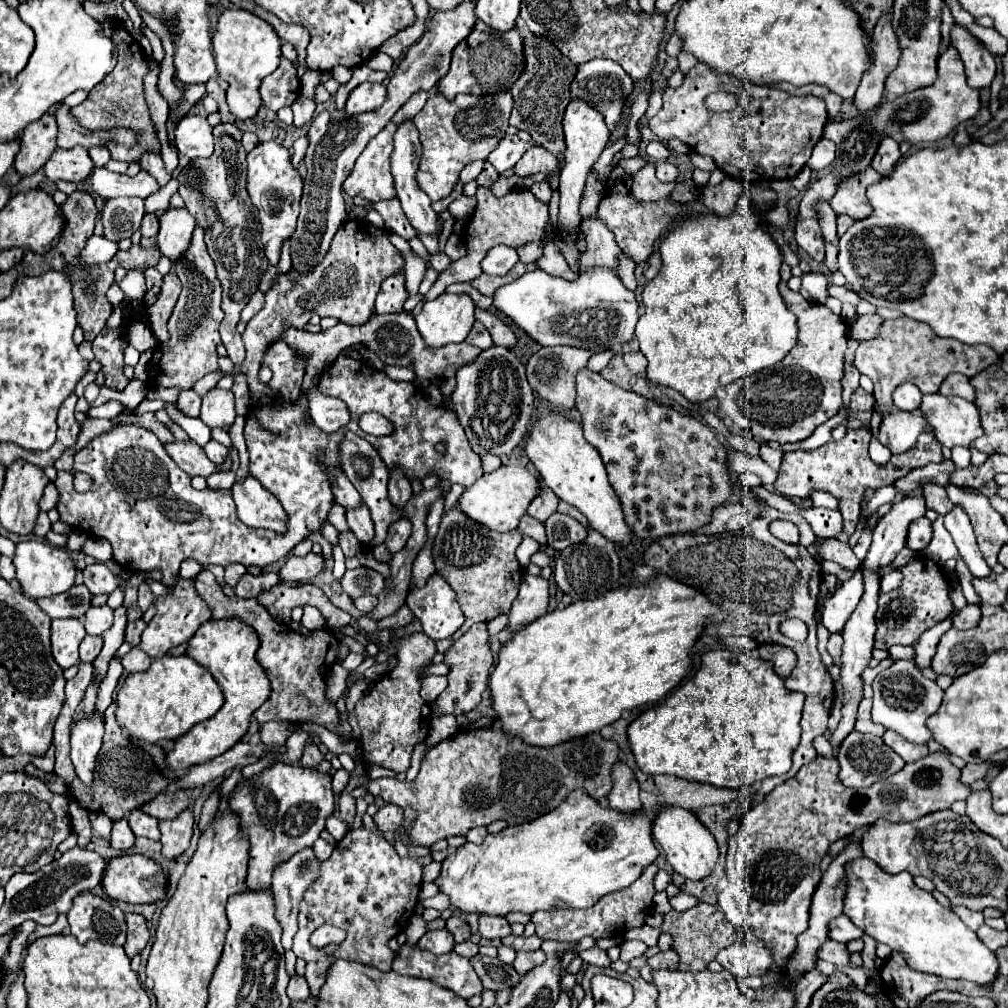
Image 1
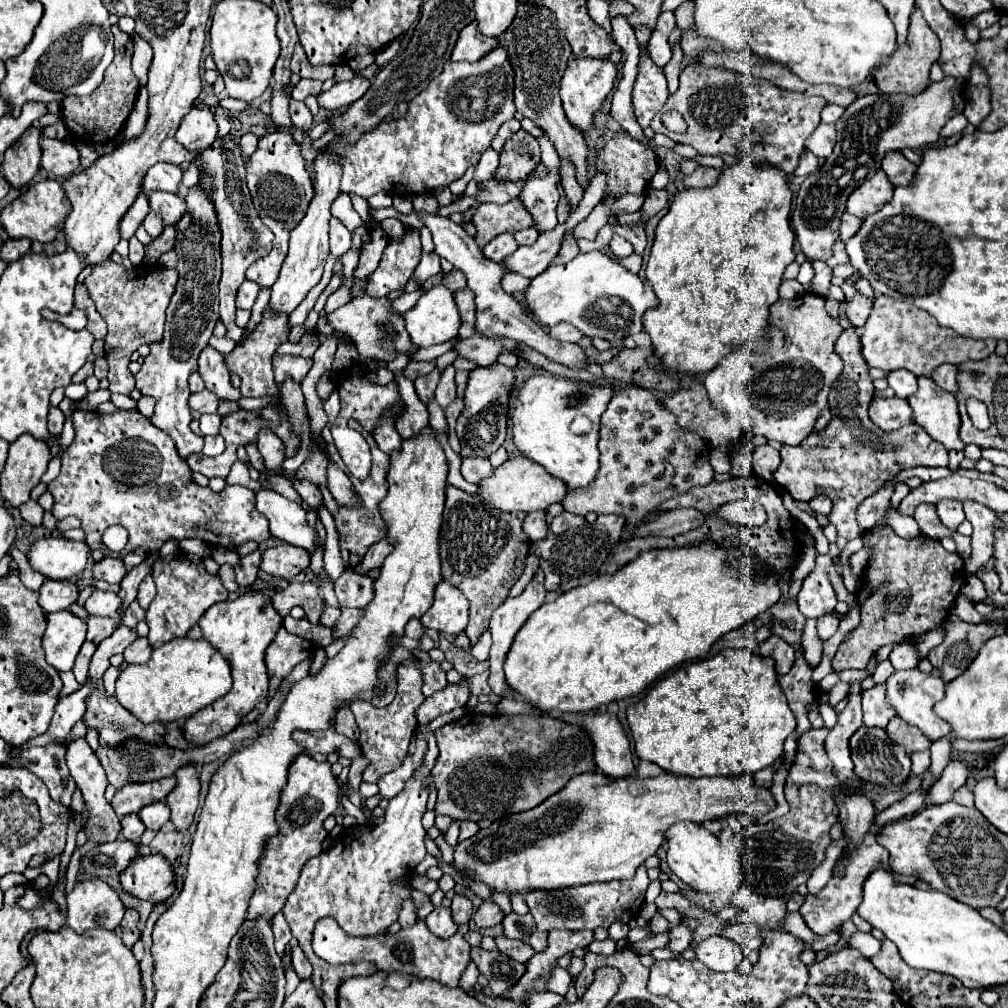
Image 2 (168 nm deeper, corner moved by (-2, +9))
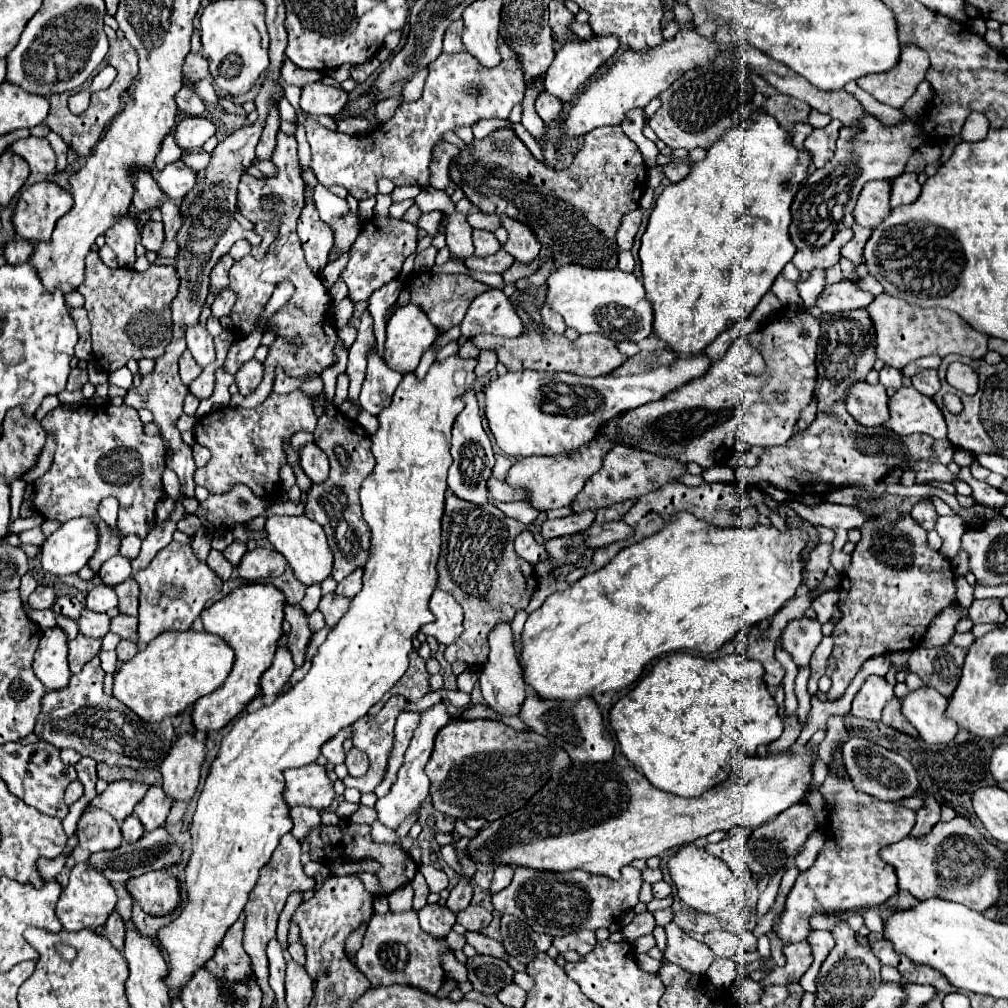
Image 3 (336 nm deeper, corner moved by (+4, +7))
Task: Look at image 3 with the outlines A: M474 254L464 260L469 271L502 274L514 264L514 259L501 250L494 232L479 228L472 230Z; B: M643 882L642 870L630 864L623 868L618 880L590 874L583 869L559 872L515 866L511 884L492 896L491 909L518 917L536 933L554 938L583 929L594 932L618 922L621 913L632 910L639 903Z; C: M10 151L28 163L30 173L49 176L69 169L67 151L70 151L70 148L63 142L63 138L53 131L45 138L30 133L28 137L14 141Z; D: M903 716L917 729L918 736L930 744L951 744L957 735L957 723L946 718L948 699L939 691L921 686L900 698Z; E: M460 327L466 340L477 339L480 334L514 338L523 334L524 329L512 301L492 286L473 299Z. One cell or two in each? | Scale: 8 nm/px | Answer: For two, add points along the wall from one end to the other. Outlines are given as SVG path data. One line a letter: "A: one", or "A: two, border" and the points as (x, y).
A: two, border (500, 250), (486, 256), (474, 254)
B: one
C: two, border (46, 137), (46, 141), (54, 152), (56, 171)
D: one
E: one

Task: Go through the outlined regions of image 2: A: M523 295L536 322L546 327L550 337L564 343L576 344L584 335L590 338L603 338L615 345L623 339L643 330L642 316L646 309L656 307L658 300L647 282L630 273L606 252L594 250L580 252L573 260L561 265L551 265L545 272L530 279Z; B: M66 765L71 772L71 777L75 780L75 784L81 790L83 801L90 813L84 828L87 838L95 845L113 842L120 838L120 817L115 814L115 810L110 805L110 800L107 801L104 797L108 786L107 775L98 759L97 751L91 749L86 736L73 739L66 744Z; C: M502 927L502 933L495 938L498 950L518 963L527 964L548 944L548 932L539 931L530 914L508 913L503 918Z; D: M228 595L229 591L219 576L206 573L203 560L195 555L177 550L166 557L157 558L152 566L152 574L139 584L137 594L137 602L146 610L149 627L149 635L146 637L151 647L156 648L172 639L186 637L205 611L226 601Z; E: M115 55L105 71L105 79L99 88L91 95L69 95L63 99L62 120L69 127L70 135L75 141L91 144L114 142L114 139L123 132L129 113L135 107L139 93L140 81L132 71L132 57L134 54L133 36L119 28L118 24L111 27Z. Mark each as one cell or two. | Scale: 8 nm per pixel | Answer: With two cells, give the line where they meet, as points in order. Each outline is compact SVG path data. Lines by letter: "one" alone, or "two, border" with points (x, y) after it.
A: two, border (547, 330), (556, 324), (567, 321), (583, 335)
B: one
C: two, border (502, 932), (507, 937), (522, 940), (535, 952)
D: two, border (152, 574), (155, 596), (146, 609)
E: one

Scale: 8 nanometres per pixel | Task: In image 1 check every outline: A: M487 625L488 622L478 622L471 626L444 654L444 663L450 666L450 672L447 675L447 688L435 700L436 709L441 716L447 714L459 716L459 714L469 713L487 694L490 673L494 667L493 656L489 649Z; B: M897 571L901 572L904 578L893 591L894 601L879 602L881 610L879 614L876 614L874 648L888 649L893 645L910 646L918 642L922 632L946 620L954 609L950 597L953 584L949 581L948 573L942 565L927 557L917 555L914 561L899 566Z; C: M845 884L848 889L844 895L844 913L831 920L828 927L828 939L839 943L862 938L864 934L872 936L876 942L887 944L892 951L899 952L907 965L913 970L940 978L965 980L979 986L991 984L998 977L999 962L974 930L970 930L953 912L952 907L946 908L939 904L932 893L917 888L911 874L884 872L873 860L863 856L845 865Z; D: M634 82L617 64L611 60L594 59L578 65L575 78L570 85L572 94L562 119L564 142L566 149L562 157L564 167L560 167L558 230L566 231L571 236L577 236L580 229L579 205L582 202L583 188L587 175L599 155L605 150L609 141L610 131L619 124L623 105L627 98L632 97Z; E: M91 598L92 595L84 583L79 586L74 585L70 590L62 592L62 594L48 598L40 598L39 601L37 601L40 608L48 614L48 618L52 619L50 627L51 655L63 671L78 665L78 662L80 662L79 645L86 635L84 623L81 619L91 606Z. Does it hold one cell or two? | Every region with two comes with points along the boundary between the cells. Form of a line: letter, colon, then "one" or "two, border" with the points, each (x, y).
A: one
B: one
C: two, border (843, 913), (854, 923), (864, 933)
D: two, border (572, 96), (582, 98), (592, 105), (603, 116), (603, 121), (610, 130)
E: two, border (52, 619), (64, 617), (80, 619)

